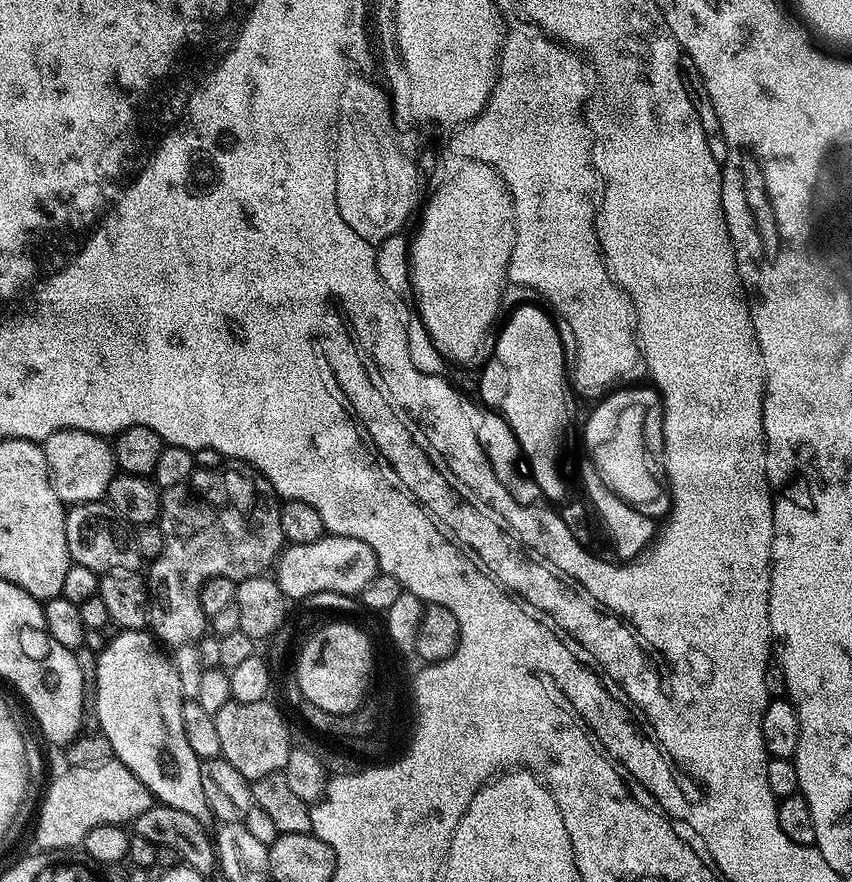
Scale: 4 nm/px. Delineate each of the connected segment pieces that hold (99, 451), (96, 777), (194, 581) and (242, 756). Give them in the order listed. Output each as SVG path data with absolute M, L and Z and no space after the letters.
M63 428L45 437L42 447L52 485L65 505L89 504L92 500L103 501L107 497L108 487L118 469L111 443L105 437L86 430Z
M115 758L106 762L106 766L72 767L70 774L64 775L64 780L47 785L46 790L52 796L44 792L48 804L38 804L38 808L44 811L44 820L35 818L34 830L40 834L40 844L48 844L47 851L51 854L64 852L60 844L78 844L80 836L90 834L94 826L131 825L154 803L152 791Z
M251 466L197 468L187 484L163 489L158 523L164 545L162 554L147 565L146 571L148 628L161 645L169 644L169 649L175 650L184 644L196 644L205 639L210 620L202 610L200 588L210 578L221 576L239 582L267 573L275 565L276 557L286 544L282 534L280 506L281 501L270 482Z
M230 699L222 710L213 715L215 729L218 730L220 756L238 774L242 774L249 782L263 776L275 776L283 773L288 756L292 753L293 741L288 741L288 724L284 716L272 705L271 699L258 702L238 702Z

